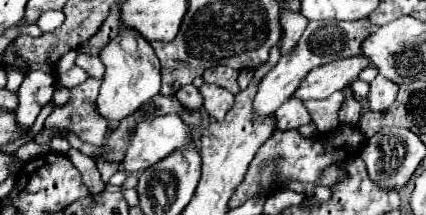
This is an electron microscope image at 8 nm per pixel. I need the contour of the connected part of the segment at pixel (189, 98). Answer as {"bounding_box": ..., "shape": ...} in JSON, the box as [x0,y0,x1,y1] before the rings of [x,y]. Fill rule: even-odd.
{"bounding_box":[176,84,202,108],"shape":[[[188,84],[188,86],[182,86],[178,92],[176,92],[176,98],[182,102],[184,108],[200,108],[202,106],[202,96],[198,94],[198,88]]]}

